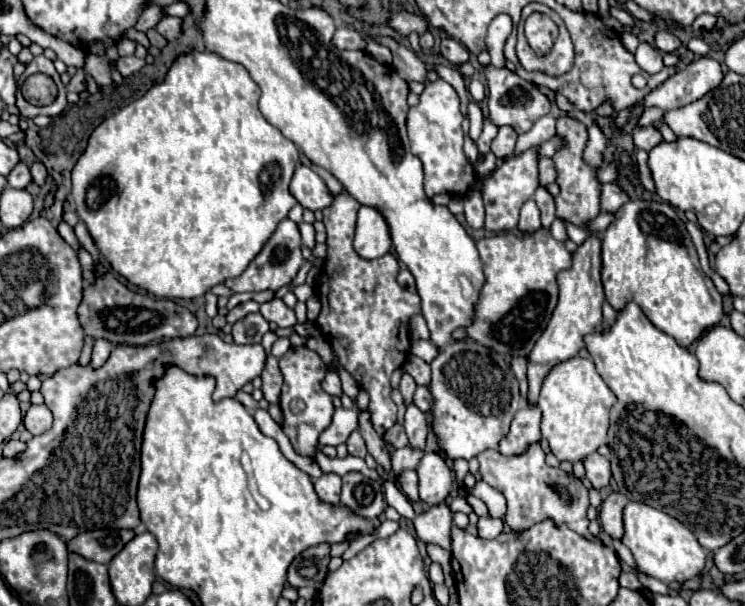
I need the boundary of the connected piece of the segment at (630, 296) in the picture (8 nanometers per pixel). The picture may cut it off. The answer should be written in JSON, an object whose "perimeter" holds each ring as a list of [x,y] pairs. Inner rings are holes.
{"perimeter":[[[630,200],[616,212],[614,222],[608,226],[602,238],[602,284],[606,300],[616,312],[620,312],[628,302],[636,302],[646,314],[646,318],[658,330],[672,336],[682,348],[688,348],[708,328],[716,326],[724,316],[722,294],[716,290],[712,280],[702,274],[698,254],[684,220],[666,202]]]}

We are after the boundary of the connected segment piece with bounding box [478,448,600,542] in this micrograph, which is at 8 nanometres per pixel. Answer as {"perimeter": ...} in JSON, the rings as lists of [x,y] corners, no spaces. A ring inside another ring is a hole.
{"perimeter":[[[532,448],[526,454],[520,456],[502,456],[496,450],[486,450],[484,454],[478,454],[480,462],[480,474],[486,484],[490,484],[494,490],[504,494],[506,498],[506,516],[504,522],[514,532],[524,532],[532,528],[534,524],[542,520],[552,520],[556,526],[566,524],[570,530],[580,534],[582,538],[588,538],[592,542],[600,542],[600,538],[594,538],[588,532],[588,518],[586,510],[590,506],[588,502],[588,488],[580,488],[580,480],[570,480],[566,472],[558,468],[550,468],[544,462],[542,448]],[[582,490],[582,496],[580,496]]]}

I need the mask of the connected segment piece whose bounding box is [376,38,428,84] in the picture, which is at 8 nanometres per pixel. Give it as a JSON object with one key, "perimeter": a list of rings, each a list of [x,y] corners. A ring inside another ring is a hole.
{"perimeter":[[[376,38],[376,42],[380,44],[386,44],[390,50],[392,50],[392,56],[394,56],[394,70],[404,78],[404,80],[416,80],[416,82],[422,82],[426,84],[428,78],[426,78],[426,68],[424,68],[424,62],[408,48],[400,46],[396,40],[392,38]]]}

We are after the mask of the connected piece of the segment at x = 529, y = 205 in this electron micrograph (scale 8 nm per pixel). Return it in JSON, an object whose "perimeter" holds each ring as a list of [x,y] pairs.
{"perimeter":[[[528,200],[522,210],[520,210],[520,222],[518,222],[518,228],[526,234],[532,234],[540,228],[540,210],[536,206],[534,200]]]}

